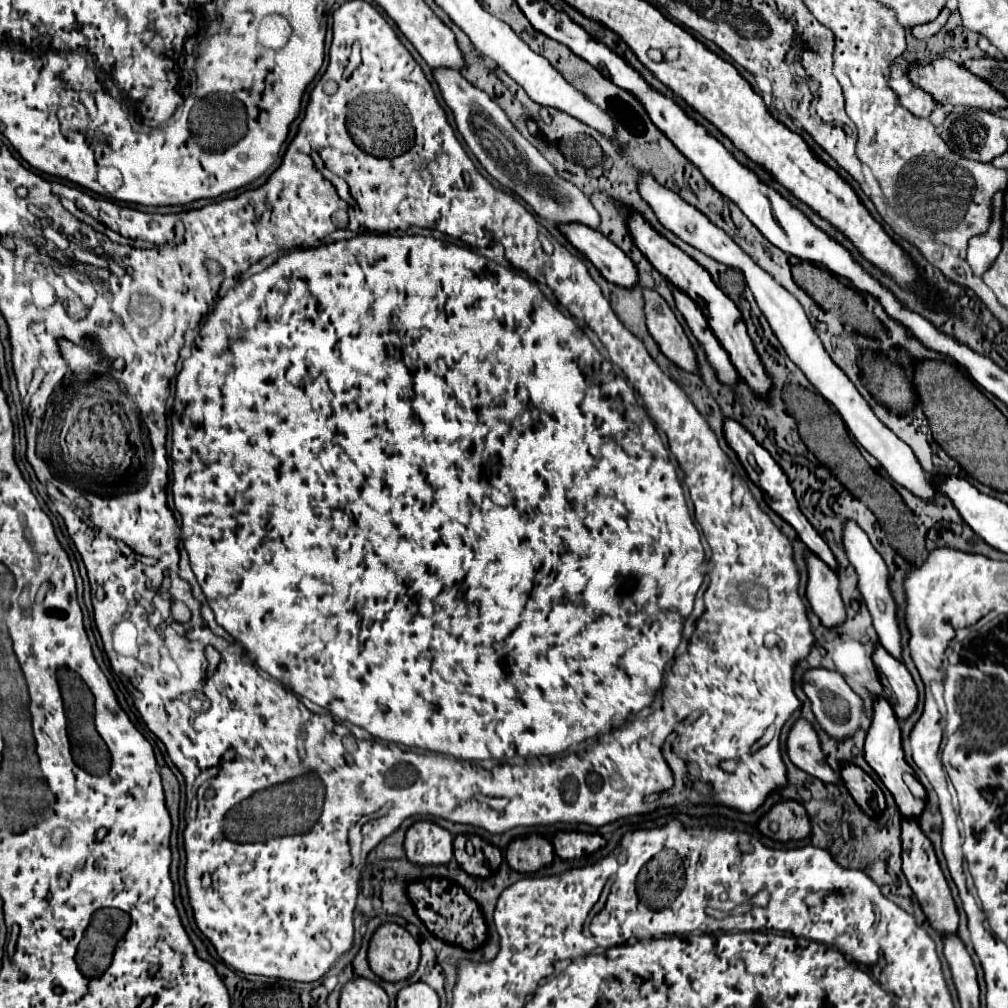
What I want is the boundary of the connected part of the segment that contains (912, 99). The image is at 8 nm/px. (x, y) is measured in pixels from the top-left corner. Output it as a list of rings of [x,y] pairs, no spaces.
[[[913,88],[911,94],[907,96],[899,96],[901,104],[911,110],[917,118],[929,118],[931,112],[935,110],[937,102],[931,98],[931,94],[925,94],[921,88]]]

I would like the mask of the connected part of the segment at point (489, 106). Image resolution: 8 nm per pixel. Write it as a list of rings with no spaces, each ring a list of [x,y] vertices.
[[[433,68],[433,78],[439,84],[445,104],[451,108],[455,116],[457,130],[461,132],[477,160],[483,164],[483,168],[499,184],[519,194],[541,218],[545,218],[551,224],[581,222],[589,228],[599,226],[599,214],[591,206],[589,198],[555,172],[555,168],[541,156],[541,152],[515,130],[505,112],[483,90],[469,84],[453,68]]]

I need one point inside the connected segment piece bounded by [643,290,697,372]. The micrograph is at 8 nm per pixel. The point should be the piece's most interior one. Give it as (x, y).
(666, 331)

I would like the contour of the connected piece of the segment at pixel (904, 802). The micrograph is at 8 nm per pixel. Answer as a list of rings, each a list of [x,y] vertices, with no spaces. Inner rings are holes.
[[[877,698],[877,702],[873,702],[873,718],[871,718],[871,726],[867,730],[867,738],[865,738],[865,760],[867,764],[877,772],[877,776],[881,778],[881,782],[887,786],[887,790],[893,794],[899,810],[903,816],[907,818],[919,818],[925,802],[915,798],[911,794],[911,790],[907,788],[907,784],[903,782],[903,774],[913,774],[913,768],[905,762],[903,758],[903,748],[901,748],[901,730],[899,730],[899,722],[893,714],[893,708],[889,706],[887,698]]]

